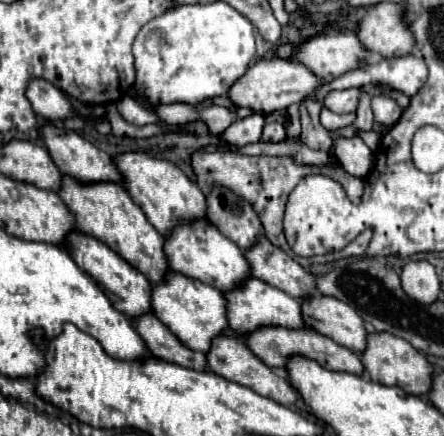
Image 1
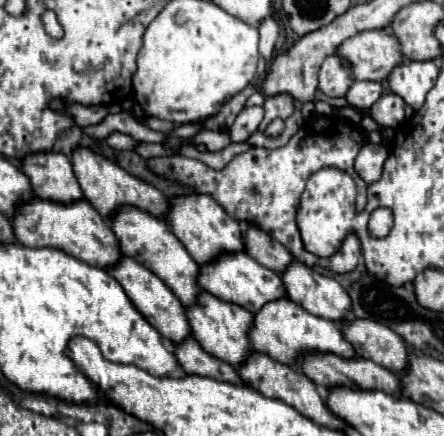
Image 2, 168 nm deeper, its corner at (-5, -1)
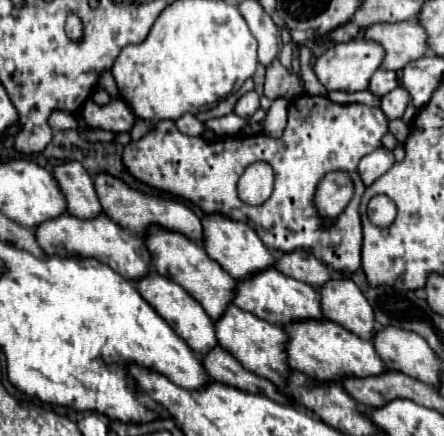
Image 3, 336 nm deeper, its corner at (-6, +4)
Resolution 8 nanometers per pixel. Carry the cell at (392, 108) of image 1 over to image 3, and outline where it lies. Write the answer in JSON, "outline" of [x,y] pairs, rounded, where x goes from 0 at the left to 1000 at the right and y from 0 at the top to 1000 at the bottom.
{"outline":[[[899,195],[890,200],[890,209],[876,209],[872,218],[858,222],[858,250],[872,264],[872,273],[899,273],[908,268],[921,232],[926,232],[921,209]]]}

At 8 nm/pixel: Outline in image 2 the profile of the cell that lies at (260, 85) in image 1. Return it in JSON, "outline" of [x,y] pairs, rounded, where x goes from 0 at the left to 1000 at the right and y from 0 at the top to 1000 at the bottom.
{"outline":[[[739,128],[716,165],[716,206],[734,220],[775,220],[797,183],[788,179],[788,156],[761,133]]]}

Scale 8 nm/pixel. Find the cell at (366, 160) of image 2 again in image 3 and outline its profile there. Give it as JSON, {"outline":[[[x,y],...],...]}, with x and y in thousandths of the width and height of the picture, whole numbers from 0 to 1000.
{"outline":[[[854,337],[849,346],[822,356],[809,374],[809,401],[813,401],[813,415],[822,420],[822,429],[831,429],[840,415],[849,415],[885,374],[890,374],[890,360],[867,337]]]}

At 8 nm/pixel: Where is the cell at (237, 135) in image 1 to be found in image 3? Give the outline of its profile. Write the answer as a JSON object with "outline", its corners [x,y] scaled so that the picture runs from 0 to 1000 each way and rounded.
{"outline":[[[561,209],[547,222],[538,222],[529,241],[529,264],[538,264],[543,273],[561,273],[579,250],[583,250],[583,218],[574,209]]]}

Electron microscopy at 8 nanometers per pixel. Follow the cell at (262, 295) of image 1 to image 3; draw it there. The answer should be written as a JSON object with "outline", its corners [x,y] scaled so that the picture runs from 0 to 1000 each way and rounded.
{"outline":[[[664,736],[646,745],[646,764],[655,773],[646,791],[651,842],[723,878],[764,874],[773,860],[854,860],[854,851],[872,851],[836,782],[809,778],[750,736]]]}

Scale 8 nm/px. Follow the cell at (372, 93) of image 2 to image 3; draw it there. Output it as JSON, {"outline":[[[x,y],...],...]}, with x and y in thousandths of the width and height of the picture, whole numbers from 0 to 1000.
{"outline":[[[849,158],[836,177],[836,190],[831,190],[831,209],[845,213],[845,218],[867,218],[876,213],[881,204],[890,204],[899,195],[894,186],[894,167],[890,163],[872,163],[872,158]]]}

